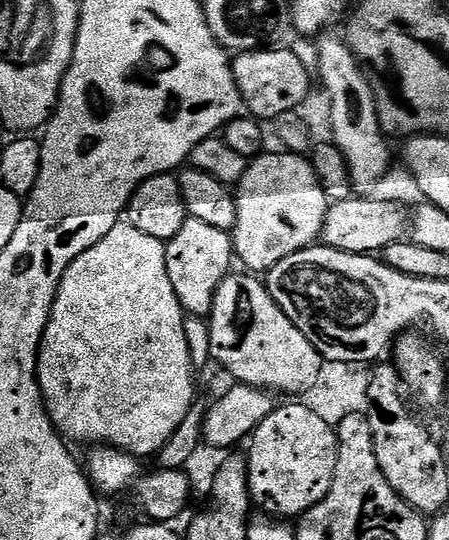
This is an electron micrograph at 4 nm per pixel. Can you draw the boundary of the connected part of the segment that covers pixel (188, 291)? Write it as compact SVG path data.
M187 217L184 228L166 242L168 280L172 280L182 309L190 316L209 315L216 288L231 274L233 266L230 265L235 262L233 237L220 228L212 228L212 224L204 224L204 220Z

